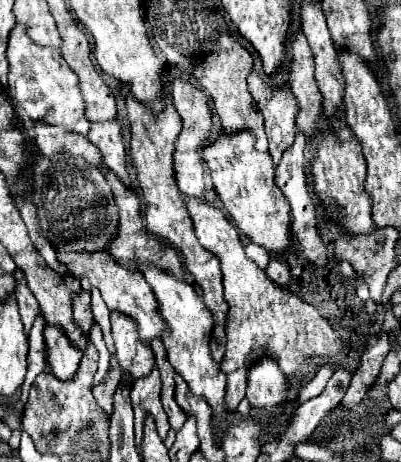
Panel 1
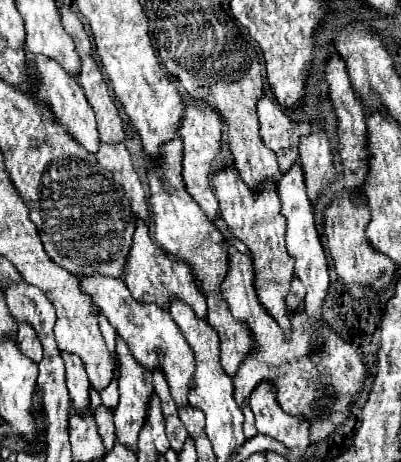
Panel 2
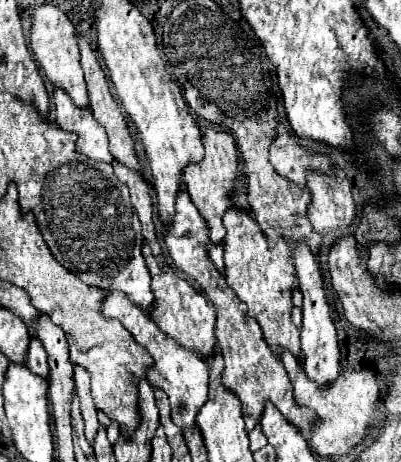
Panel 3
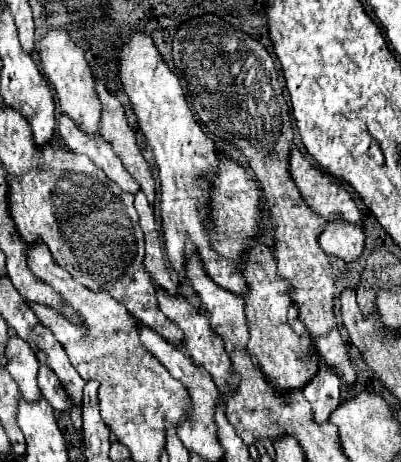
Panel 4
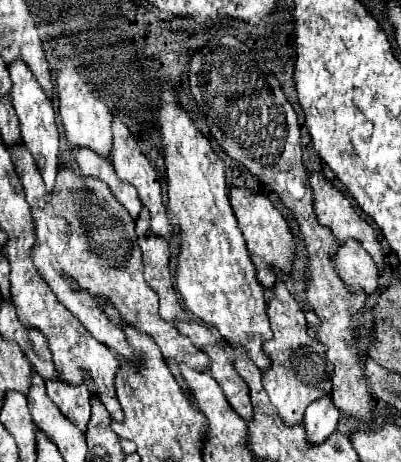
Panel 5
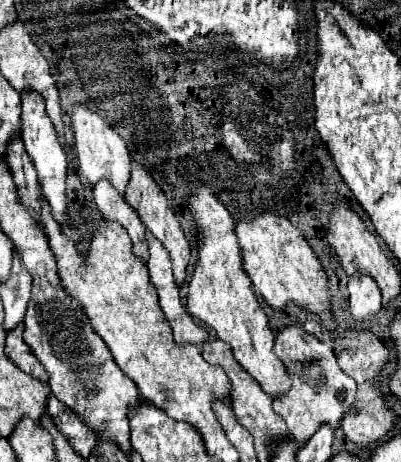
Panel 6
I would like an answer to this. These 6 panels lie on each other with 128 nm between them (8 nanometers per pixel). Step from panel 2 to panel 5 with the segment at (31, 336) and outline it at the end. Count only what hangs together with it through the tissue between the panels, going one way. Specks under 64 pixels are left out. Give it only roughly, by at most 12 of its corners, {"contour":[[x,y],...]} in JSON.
{"contour":[[48,380],[46,390],[60,412],[86,432],[90,398],[86,386]]}

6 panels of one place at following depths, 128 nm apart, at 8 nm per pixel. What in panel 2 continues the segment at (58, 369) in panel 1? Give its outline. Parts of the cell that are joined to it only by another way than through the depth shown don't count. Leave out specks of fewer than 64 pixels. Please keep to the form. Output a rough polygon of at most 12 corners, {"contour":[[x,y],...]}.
{"contour":[[62,352],[76,414],[88,414],[90,384],[78,356]]}

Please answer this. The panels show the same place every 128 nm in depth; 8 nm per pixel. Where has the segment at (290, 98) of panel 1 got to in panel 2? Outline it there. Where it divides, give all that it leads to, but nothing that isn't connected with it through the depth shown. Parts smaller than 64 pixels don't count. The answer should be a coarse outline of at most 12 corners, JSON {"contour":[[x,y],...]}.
{"contour":[[270,96],[258,102],[264,146],[280,170],[298,162],[310,124],[292,120]]}

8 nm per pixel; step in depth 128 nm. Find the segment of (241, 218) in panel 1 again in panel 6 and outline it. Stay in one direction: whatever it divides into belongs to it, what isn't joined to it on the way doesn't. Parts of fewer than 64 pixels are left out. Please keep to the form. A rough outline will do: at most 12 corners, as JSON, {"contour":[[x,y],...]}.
{"contour":[[284,326],[274,352],[292,380],[274,400],[304,446],[340,428],[356,382],[330,344]]}

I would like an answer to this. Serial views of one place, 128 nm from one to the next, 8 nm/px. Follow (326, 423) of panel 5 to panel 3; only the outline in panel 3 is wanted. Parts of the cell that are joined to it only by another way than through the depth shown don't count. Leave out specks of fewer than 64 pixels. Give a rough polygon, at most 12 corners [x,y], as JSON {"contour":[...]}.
{"contour":[[306,244],[292,252],[304,320],[302,368],[330,386],[340,374],[322,272]]}

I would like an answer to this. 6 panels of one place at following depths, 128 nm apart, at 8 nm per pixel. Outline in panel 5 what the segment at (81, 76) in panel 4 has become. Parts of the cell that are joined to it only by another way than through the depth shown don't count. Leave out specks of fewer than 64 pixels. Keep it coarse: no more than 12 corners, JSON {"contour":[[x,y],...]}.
{"contour":[[70,60],[56,86],[70,150],[112,160],[112,114]]}

